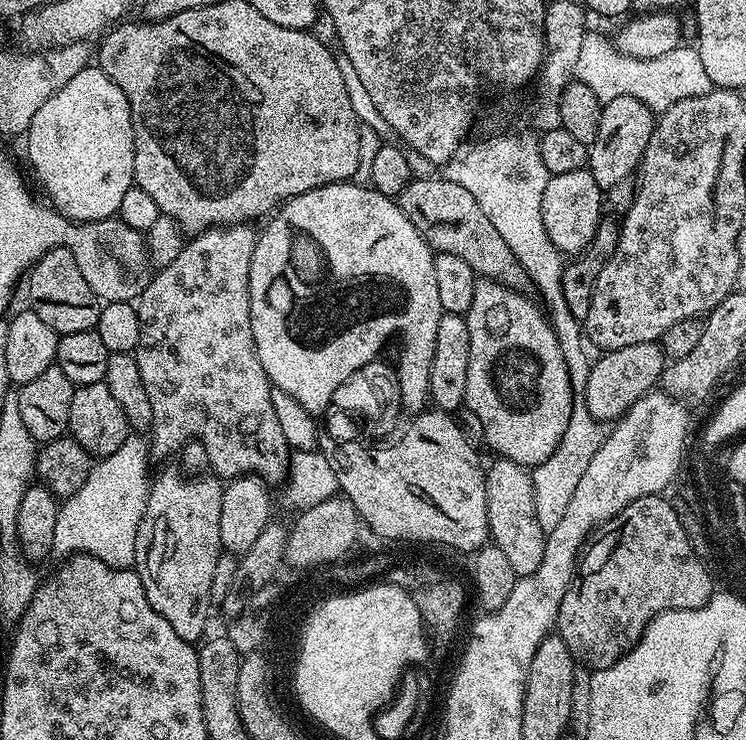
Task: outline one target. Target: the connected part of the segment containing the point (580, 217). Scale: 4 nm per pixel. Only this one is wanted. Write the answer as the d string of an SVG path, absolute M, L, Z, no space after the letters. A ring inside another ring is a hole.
M587 168L548 177L548 185L542 194L542 226L546 226L550 242L554 242L560 253L579 254L588 247L602 219L601 199L602 190Z

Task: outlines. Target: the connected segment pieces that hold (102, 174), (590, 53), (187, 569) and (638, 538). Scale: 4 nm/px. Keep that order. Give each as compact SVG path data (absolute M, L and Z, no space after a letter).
M101 68L82 69L58 90L58 94L46 98L30 122L27 140L28 160L49 196L51 207L61 216L77 224L93 224L95 220L111 220L119 213L126 190L134 186L134 126L126 94L118 90L116 83Z
M592 30L583 36L574 78L594 91L602 105L609 104L615 98L630 96L638 98L654 114L666 111L682 98L702 97L712 92L714 87L699 49L693 45L679 44L658 58L634 58L618 51L609 37L607 39Z
M175 467L168 468L157 480L155 477L151 481L146 510L138 526L134 570L140 576L150 606L154 606L154 610L174 626L174 634L183 640L199 641L208 624L210 582L214 578L214 566L218 566L218 558L222 554L218 517L222 514L223 493L224 484L215 475L185 475Z
M638 498L634 502L630 502L630 506L623 508L619 514L608 520L595 533L594 539L587 545L586 551L581 555L578 561L578 571L572 585L566 590L566 598L562 598L562 606L558 610L558 618L556 619L555 631L562 638L562 642L566 642L566 646L570 650L570 654L576 659L577 665L588 667L588 670L597 670L610 666L614 666L620 658L635 646L639 639L644 636L644 632L648 629L653 618L663 612L670 610L694 610L700 608L714 595L714 587L712 588L712 572L709 566L701 560L698 554L692 549L689 538L686 538L686 533L681 529L681 526L676 523L676 517L672 515L665 507L664 503L656 498Z

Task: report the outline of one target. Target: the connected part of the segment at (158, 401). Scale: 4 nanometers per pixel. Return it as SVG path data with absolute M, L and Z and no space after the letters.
M251 223L232 224L229 228L208 228L206 231L193 235L185 243L182 254L174 258L165 268L159 269L153 275L152 281L144 287L144 292L138 298L136 313L140 319L140 345L134 353L138 362L138 374L142 374L142 386L146 386L146 394L150 397L150 407L154 409L154 422L150 433L150 452L153 457L172 456L179 453L184 444L191 440L200 440L206 448L209 459L209 469L217 477L225 481L235 480L238 476L258 476L265 484L275 486L288 475L288 458L290 449L282 434L281 423L274 414L274 404L271 402L272 383L268 380L266 370L262 370L262 362L256 353L252 327L250 326L250 298L248 283L250 282L250 258L254 258L254 246L258 235L257 229Z

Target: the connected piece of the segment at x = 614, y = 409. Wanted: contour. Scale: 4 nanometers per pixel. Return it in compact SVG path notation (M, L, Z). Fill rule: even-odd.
M654 340L605 351L600 357L595 357L590 378L586 382L586 390L582 393L582 402L596 420L615 422L630 411L634 402L647 396L660 384L660 375L665 367L664 349Z

